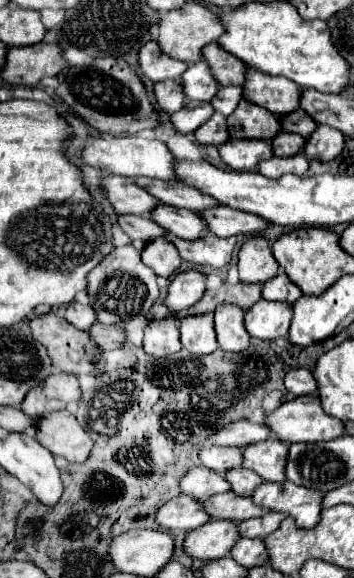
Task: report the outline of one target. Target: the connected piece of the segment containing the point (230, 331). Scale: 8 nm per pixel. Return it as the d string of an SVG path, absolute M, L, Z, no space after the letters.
M217 307L215 331L219 347L225 351L245 351L249 347L249 333L243 323L245 311L241 307Z

